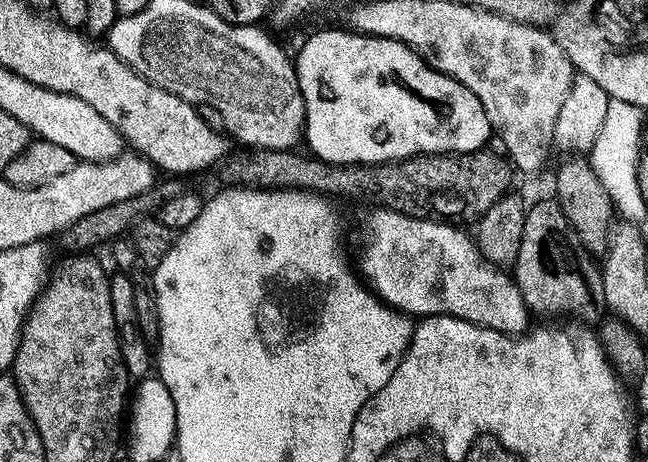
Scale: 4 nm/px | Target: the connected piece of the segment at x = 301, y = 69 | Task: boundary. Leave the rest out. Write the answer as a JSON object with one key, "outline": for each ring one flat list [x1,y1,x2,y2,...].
{"outline":[[328,28,325,32,316,32,300,48,300,53,294,56,294,65,297,74,298,86,301,88,302,98,305,99,305,124,303,139,308,142,307,151,316,159,324,161,325,164,354,164,363,166,366,164,386,164,389,162,399,162,408,159,409,156,421,154,451,154,453,152,479,152,485,147,484,144,493,135,486,110,482,110,482,102,466,90,452,76,447,76,445,72,439,72,437,68,432,68,419,54,412,48,408,48,397,40,387,40,381,36,366,36,355,30,343,32,340,28]]}

